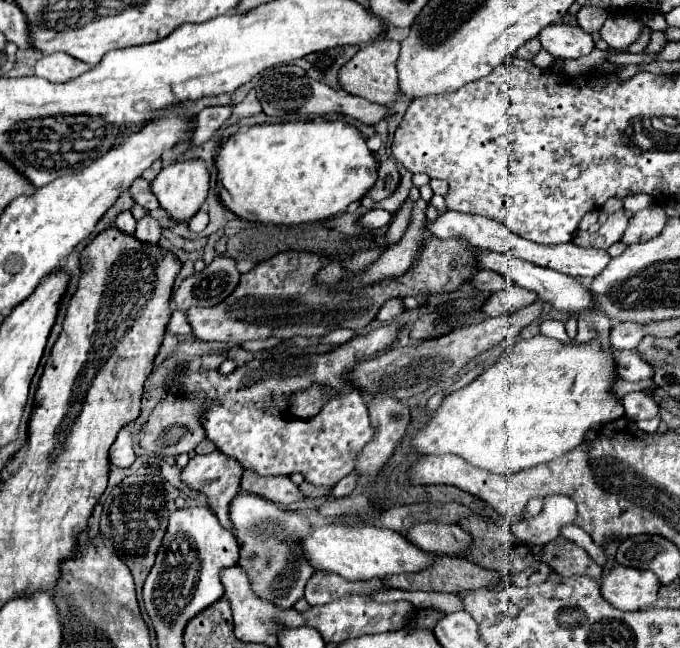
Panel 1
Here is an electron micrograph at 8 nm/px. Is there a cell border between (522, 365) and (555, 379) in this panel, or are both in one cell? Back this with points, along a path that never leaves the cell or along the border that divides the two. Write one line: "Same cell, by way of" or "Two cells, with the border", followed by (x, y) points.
Same cell, by way of (526, 358)

